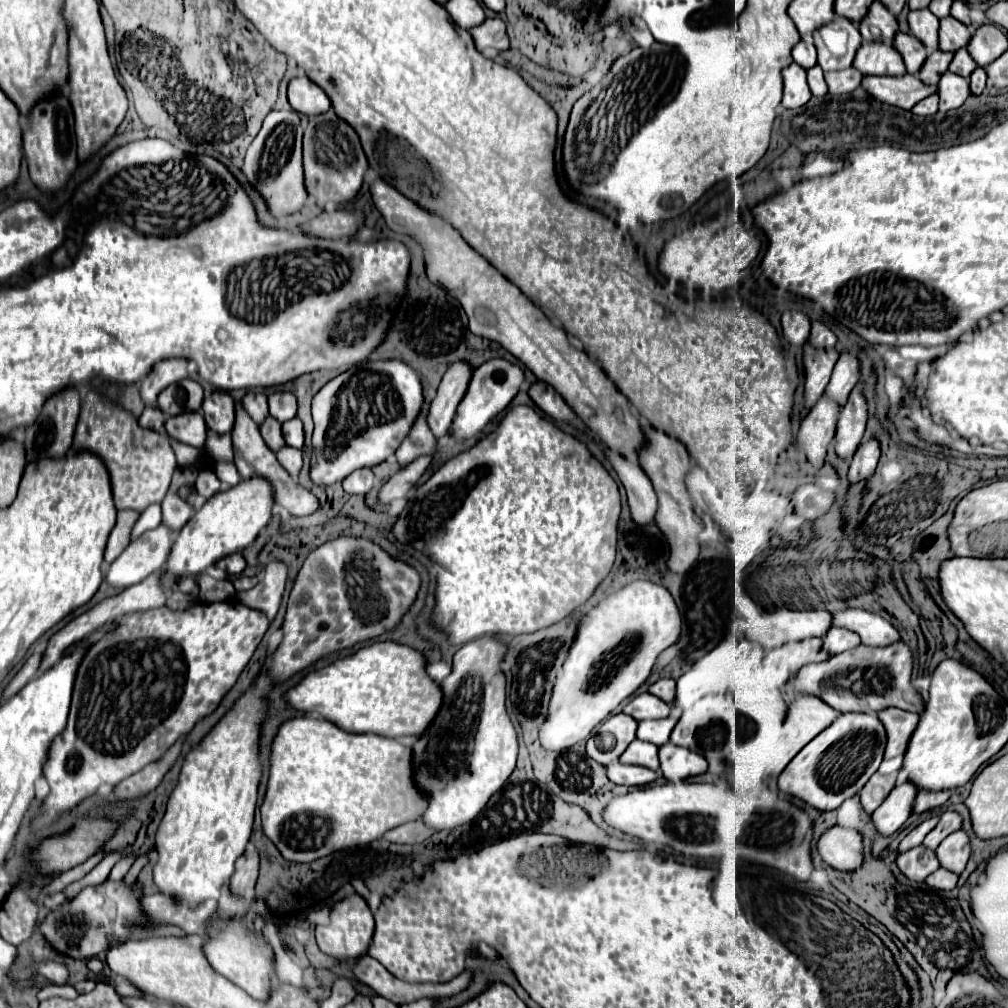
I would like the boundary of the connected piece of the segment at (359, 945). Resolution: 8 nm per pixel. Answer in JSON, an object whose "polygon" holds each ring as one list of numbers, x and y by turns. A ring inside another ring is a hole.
{"polygon":[[353,893,353,895,349,895,343,901,333,905,331,919,329,919,327,925,317,925,317,943,331,957,353,961,367,951,367,945,373,937,373,929,375,929,373,913,371,913,367,901,361,895]]}

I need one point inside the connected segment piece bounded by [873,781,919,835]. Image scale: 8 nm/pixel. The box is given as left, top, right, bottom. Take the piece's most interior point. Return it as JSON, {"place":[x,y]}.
{"place":[895,810]}

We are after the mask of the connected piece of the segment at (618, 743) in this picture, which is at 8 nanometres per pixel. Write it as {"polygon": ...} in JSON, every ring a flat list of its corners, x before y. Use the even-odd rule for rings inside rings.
{"polygon":[[625,713,613,715,597,727,593,737,587,741,587,755,601,765,613,763,635,739,637,721]]}

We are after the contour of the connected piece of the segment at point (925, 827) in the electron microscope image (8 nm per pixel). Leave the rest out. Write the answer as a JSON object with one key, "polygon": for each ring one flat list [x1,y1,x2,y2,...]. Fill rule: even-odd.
{"polygon":[[935,815,935,817,929,817,929,819,925,819,919,827,915,827,903,841,901,841,901,845,899,845,899,851,907,851,907,849,913,849,913,847,917,847,917,845,921,845,923,843,923,839,925,839,925,835,937,825,937,821,939,821,939,815]]}

